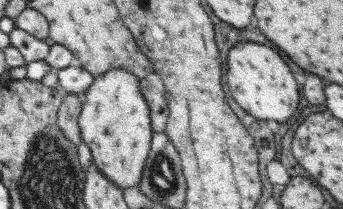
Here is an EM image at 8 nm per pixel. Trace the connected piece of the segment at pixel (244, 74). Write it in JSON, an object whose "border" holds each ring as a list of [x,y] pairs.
{"border":[[[242,42],[230,48],[226,56],[226,86],[234,102],[258,120],[286,122],[298,108],[300,94],[288,66],[274,50],[254,42]]]}

